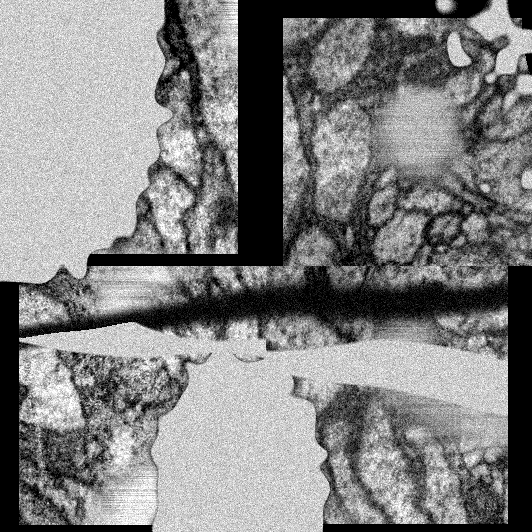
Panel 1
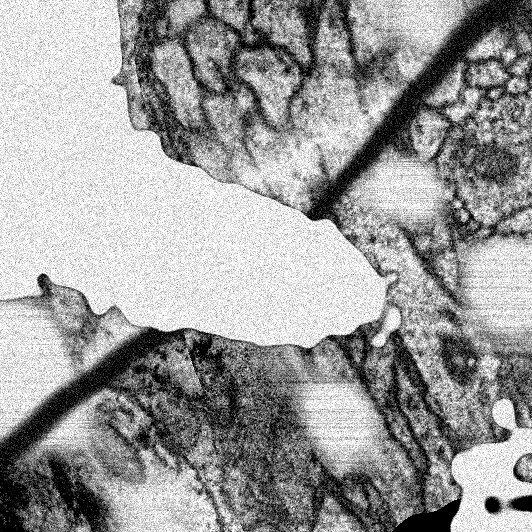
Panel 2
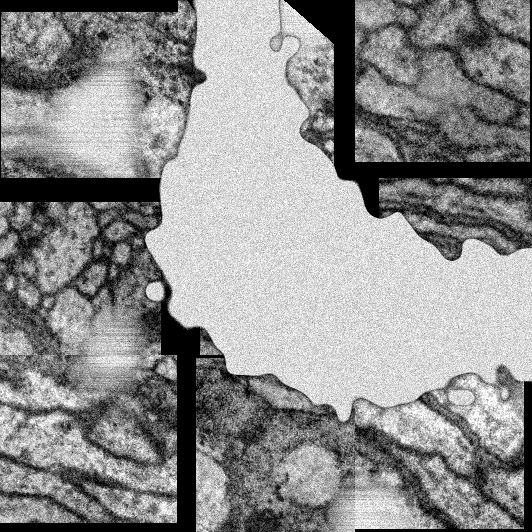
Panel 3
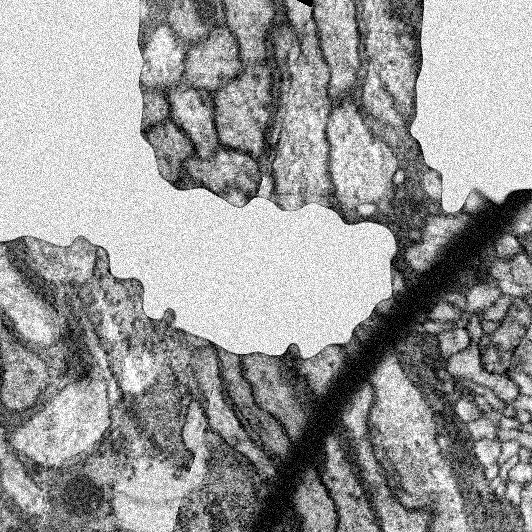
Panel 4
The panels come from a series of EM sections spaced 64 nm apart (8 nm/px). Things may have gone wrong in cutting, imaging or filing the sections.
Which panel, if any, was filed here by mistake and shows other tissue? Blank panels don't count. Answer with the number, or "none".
none

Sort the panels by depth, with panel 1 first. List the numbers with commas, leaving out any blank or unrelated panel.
1, 2, 3, 4

